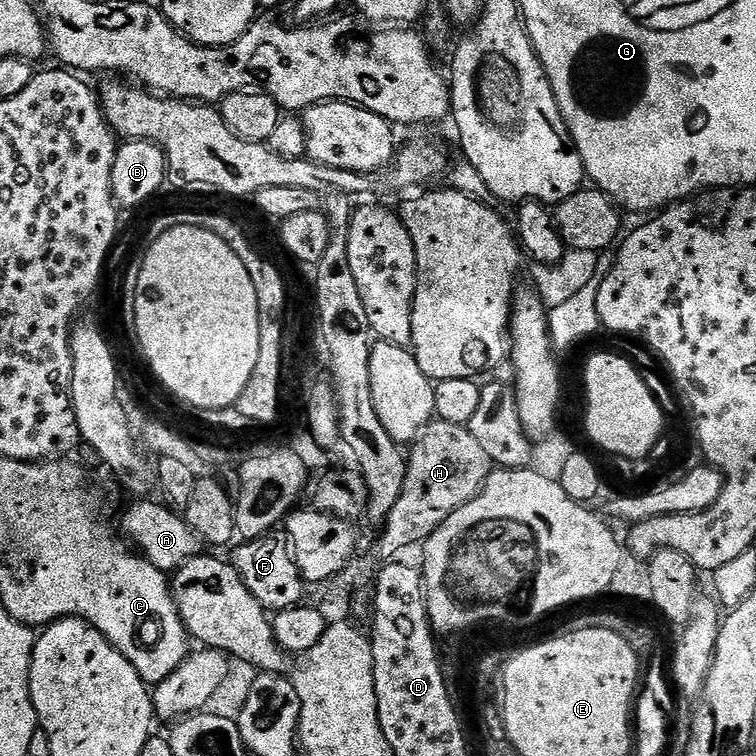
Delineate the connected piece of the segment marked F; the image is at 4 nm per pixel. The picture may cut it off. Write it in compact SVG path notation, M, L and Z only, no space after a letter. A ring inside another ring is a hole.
M273 530L267 536L237 543L232 550L230 562L234 570L238 570L246 590L250 590L250 594L254 594L256 601L269 613L275 614L287 608L295 608L305 599L306 581L298 570L296 558L292 555L287 539L279 531Z

